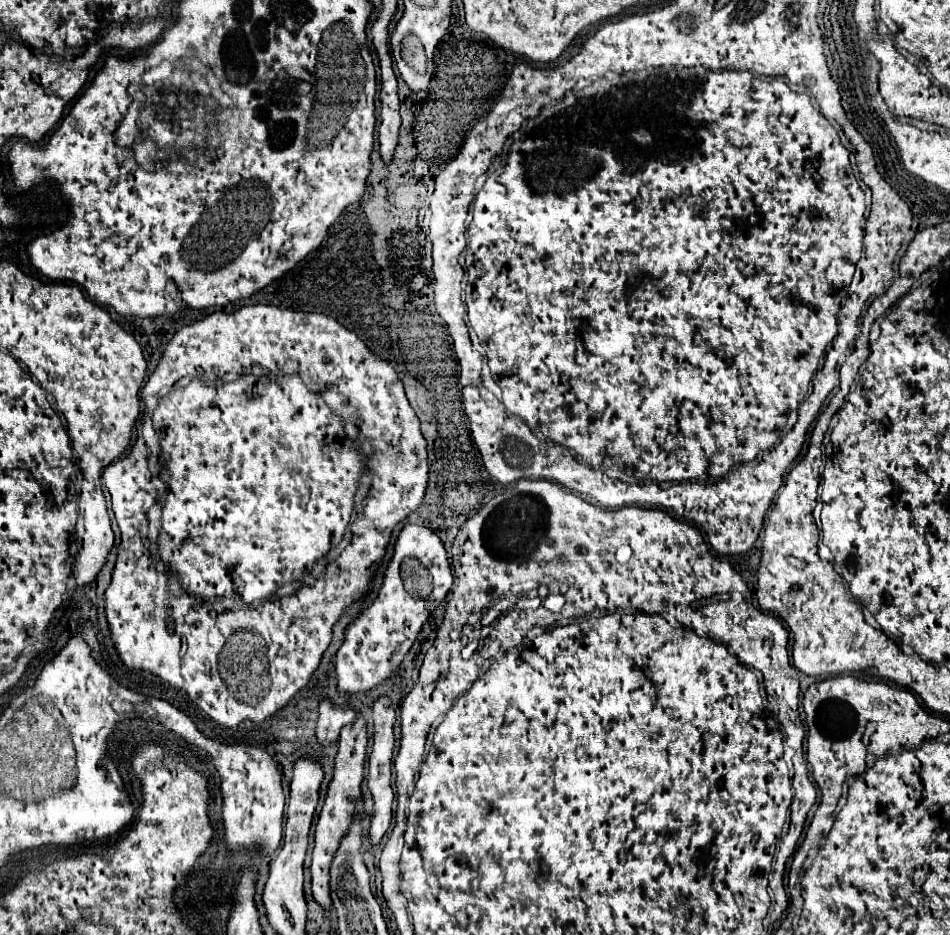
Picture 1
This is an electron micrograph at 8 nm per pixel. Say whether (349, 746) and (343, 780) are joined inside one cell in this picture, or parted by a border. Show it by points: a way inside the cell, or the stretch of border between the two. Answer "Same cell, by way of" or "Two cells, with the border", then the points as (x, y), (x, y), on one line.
Same cell, by way of (347, 763)

